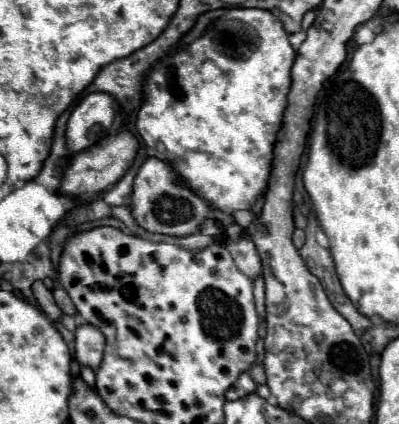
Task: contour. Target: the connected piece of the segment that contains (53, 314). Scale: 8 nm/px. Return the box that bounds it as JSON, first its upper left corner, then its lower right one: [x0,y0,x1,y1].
[32,280,62,322]

